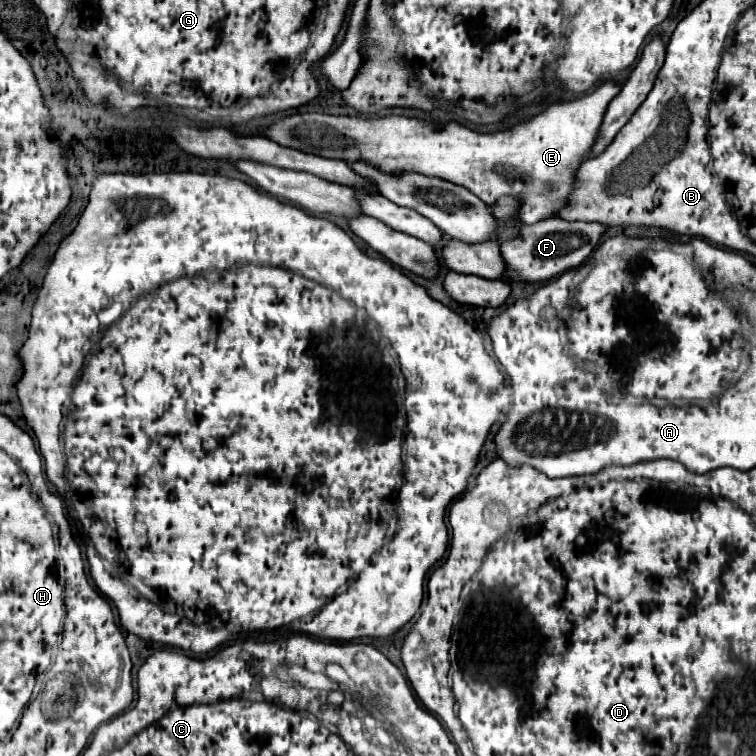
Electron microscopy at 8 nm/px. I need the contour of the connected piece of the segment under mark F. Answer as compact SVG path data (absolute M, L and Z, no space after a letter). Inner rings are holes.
M544 219L534 225L520 225L518 237L500 243L500 255L504 261L504 279L508 281L548 281L572 267L578 267L598 245L604 225L600 223L568 223L562 219Z

